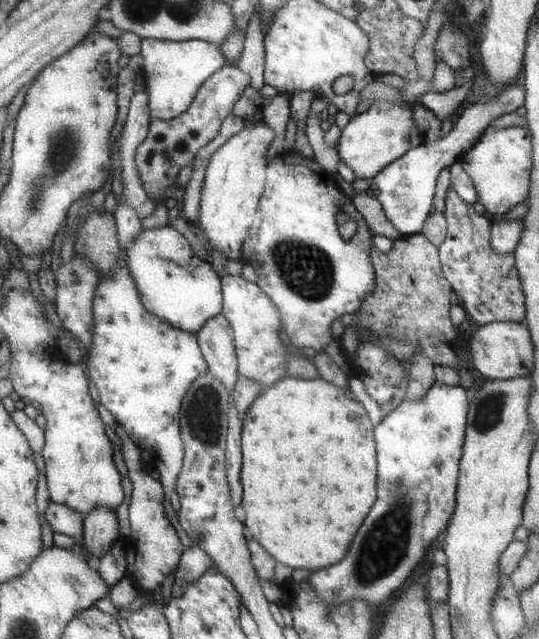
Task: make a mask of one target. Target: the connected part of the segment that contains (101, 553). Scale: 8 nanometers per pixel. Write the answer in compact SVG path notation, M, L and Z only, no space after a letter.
M98 507L86 515L86 539L84 545L94 557L106 557L112 553L120 537L120 523L114 509Z

